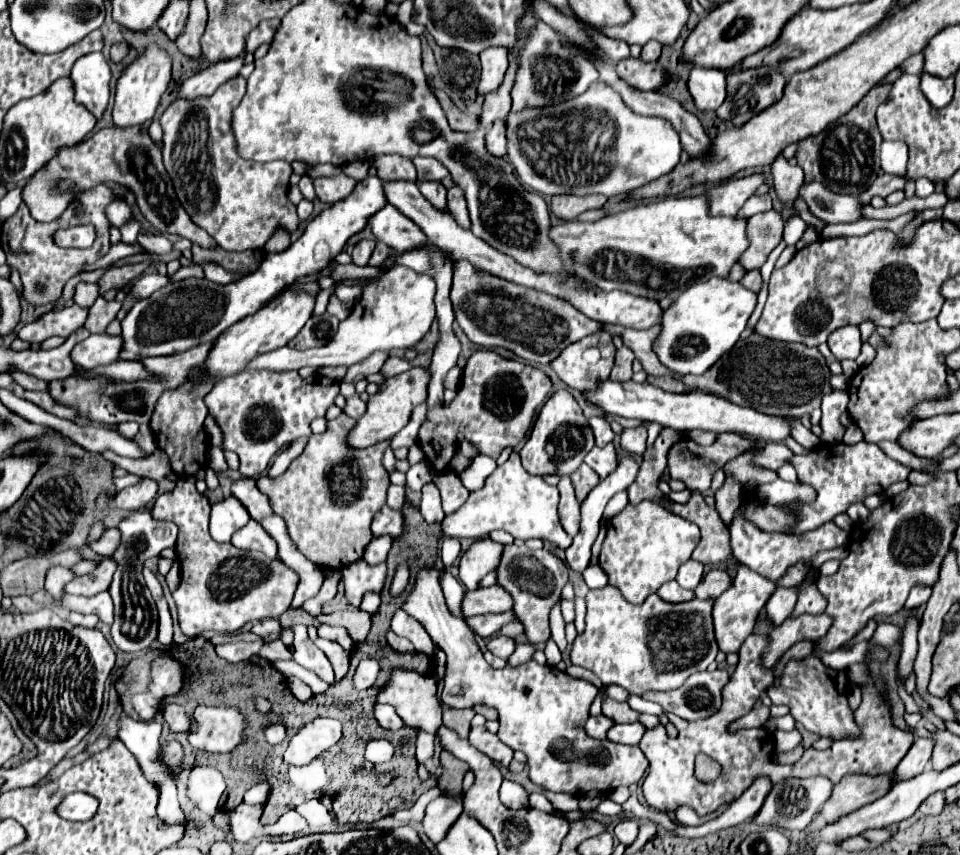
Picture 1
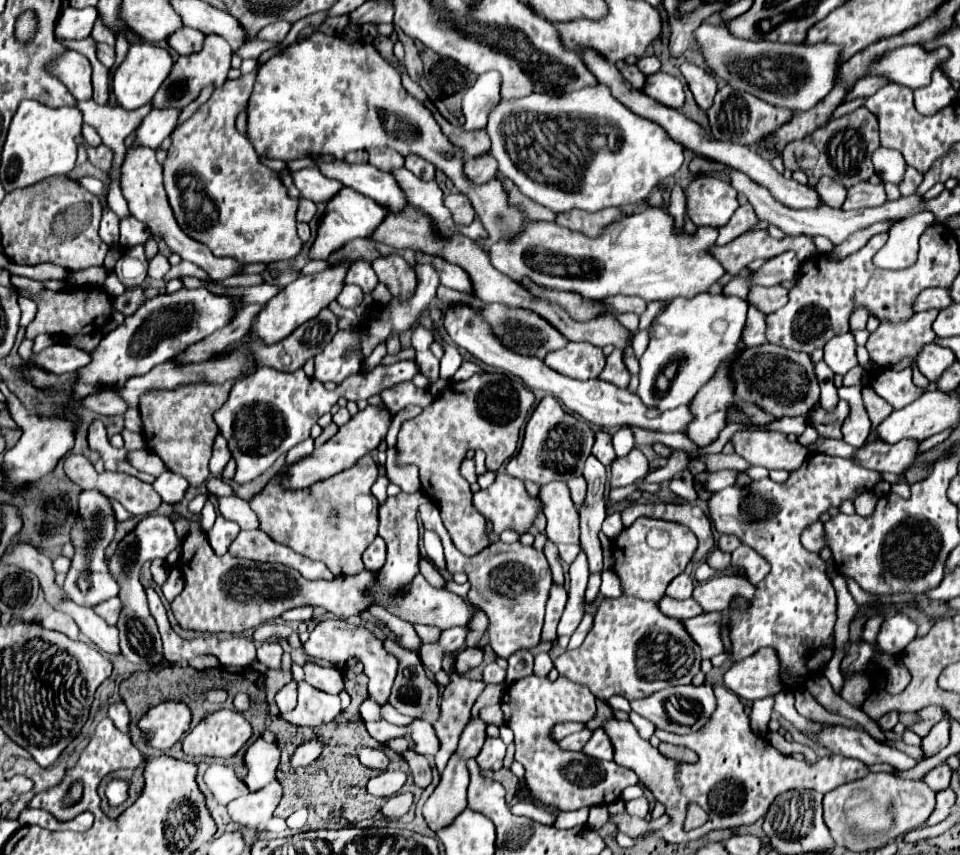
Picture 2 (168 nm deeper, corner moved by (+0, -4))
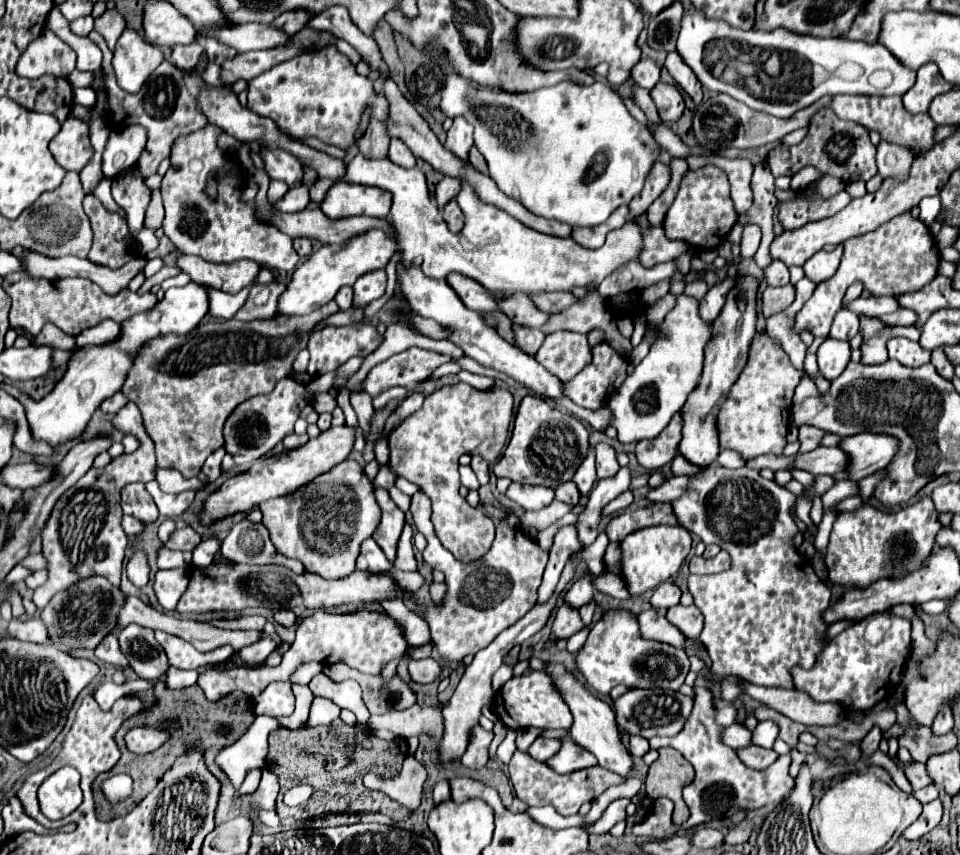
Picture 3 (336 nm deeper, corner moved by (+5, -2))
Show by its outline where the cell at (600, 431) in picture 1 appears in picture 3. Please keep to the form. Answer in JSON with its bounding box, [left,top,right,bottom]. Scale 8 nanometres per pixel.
[596,444,620,480]

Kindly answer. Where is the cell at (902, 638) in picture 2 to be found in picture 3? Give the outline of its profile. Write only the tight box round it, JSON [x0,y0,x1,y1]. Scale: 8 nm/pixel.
[790,616,910,714]

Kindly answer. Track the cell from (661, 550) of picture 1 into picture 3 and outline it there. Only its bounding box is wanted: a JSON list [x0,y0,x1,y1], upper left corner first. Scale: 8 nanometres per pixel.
[622,526,692,596]

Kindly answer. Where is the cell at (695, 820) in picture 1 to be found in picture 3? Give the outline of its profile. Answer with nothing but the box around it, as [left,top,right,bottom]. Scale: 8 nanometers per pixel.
[586,798,630,834]

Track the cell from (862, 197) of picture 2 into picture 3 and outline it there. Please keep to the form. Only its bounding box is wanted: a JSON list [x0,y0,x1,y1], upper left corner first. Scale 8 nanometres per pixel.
[778,192,850,230]

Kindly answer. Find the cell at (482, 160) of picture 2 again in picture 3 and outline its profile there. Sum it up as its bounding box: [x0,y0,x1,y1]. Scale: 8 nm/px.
[434,176,460,210]

